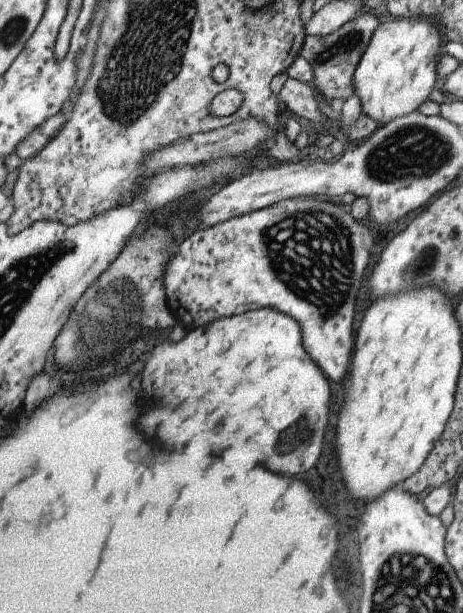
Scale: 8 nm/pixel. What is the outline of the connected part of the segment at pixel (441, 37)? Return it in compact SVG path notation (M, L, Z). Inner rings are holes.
M402 17L381 24L357 66L355 95L361 100L362 112L381 125L420 108L440 85L436 67L447 38L437 21L423 17Z

